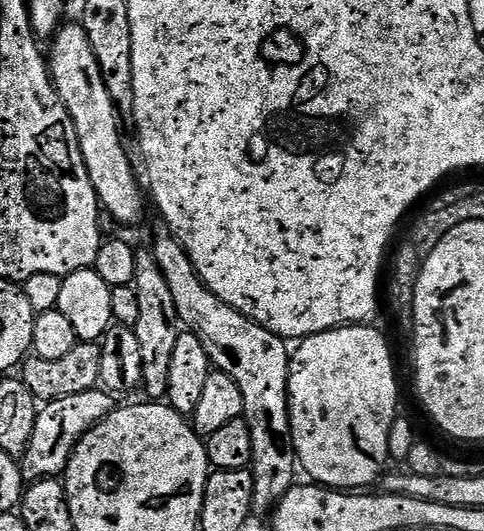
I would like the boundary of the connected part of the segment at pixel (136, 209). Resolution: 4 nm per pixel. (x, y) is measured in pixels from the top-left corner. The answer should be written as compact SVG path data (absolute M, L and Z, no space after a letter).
M68 25L62 26L60 30L58 30L57 34L52 36L51 43L53 43L53 48L48 48L47 51L47 62L49 64L49 73L52 78L53 84L55 85L55 89L59 93L59 97L63 101L63 105L67 109L67 113L71 117L71 121L75 125L75 133L79 137L79 149L83 153L83 165L87 165L87 177L91 177L91 185L95 189L95 193L97 194L98 204L103 208L104 214L106 216L109 215L114 219L117 223L137 223L141 218L145 215L145 199L147 203L147 195L143 190L143 183L137 180L137 175L133 172L133 163L129 160L129 155L125 152L125 143L121 140L121 127L117 124L119 122L119 114L117 107L113 103L111 99L111 94L109 94L107 87L104 84L103 77L100 73L99 63L96 61L95 53L92 52L91 45L88 43L87 33L84 31L81 25L75 25L75 27L68 27Z

